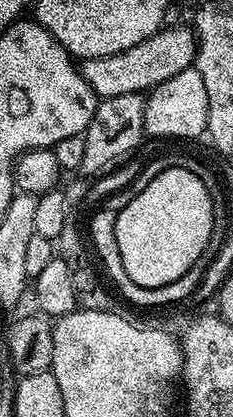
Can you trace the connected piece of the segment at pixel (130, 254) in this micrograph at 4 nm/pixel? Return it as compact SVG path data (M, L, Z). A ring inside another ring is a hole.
M183 169L165 170L157 175L151 183L144 187L143 191L139 191L137 195L125 206L116 210L117 222L115 223L115 239L119 243L119 255L123 259L123 267L127 271L127 275L139 287L147 287L148 289L158 289L164 285L170 285L176 281L180 281L181 276L191 268L192 264L199 259L205 248L208 247L208 239L211 238L212 227L212 199L207 187L203 183L203 179L199 175L192 174L191 171Z

